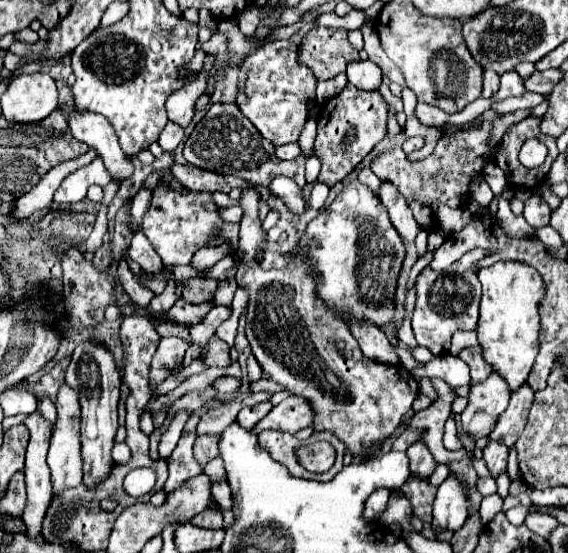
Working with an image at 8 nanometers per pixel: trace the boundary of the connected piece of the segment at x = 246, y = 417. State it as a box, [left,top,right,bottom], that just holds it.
[238,401,272,431]

